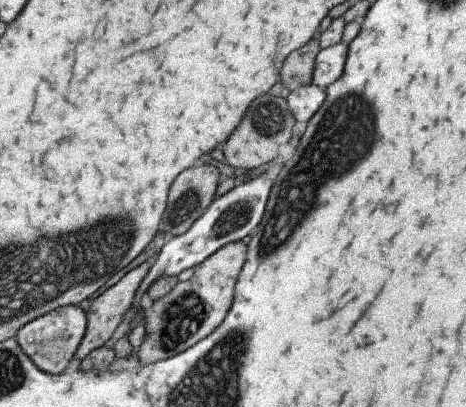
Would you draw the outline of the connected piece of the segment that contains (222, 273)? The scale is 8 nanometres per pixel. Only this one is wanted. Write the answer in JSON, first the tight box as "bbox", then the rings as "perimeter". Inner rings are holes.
{"bbox":[135,241,246,365],"perimeter":[[[241,241],[224,244],[194,266],[188,280],[175,283],[165,296],[154,300],[150,308],[143,310],[145,334],[141,346],[135,350],[139,364],[150,365],[171,358],[219,326],[231,306],[234,282],[245,255],[246,246]]]}

